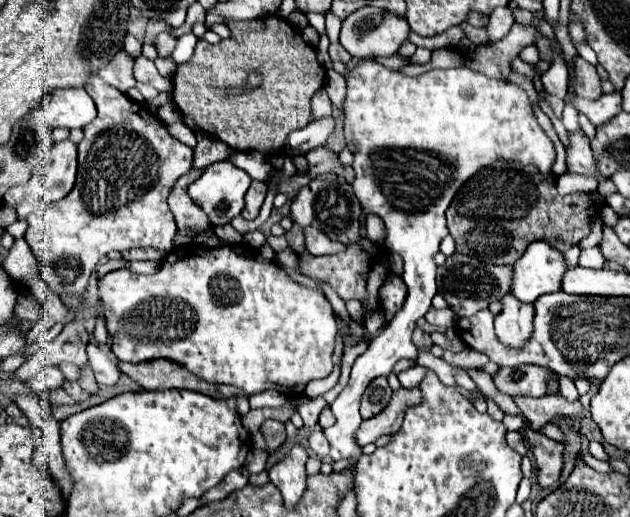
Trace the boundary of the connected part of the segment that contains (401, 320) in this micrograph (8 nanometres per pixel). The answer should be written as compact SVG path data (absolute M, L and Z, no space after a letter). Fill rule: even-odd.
M362 59L358 65L354 65L354 67L350 69L350 75L346 77L346 99L344 99L344 103L342 103L342 109L344 109L344 137L346 137L346 145L348 145L348 149L350 149L352 155L354 155L354 163L352 163L352 167L354 167L354 171L356 171L356 179L354 179L354 183L352 183L354 195L358 197L358 201L362 203L362 209L364 209L366 213L376 213L376 215L380 215L382 221L386 223L388 237L386 237L386 241L384 241L384 247L388 249L388 253L398 253L398 255L402 255L402 259L404 259L402 279L404 279L404 283L408 285L408 297L406 297L404 307L396 313L396 317L388 323L388 327L384 327L384 329L368 343L368 349L354 361L352 373L350 373L350 381L348 381L346 389L344 389L344 391L336 397L336 401L330 405L330 407L332 407L332 413L334 413L334 417L336 417L336 423L334 423L332 427L324 429L324 435L328 437L328 443L330 443L330 457L332 457L334 461L340 461L340 459L356 461L356 459L362 455L362 447L358 447L358 441L356 441L356 429L360 427L360 421L362 421L362 417L360 417L360 413L358 413L358 407L360 407L360 399L362 399L364 389L368 387L368 383L370 383L372 379L376 379L376 377L380 377L380 375L384 375L384 377L390 375L398 359L402 359L402 357L406 357L406 359L416 359L416 357L418 357L416 345L414 345L414 343L400 343L400 339L410 339L410 337L412 337L412 331L414 331L414 327L416 327L416 321L418 321L420 317L424 317L424 315L428 313L428 309L432 307L432 297L436 295L436 263L434 263L432 257L440 251L438 245L440 245L442 237L448 235L444 213L446 213L446 209L448 209L452 197L456 195L458 187L460 187L462 183L466 183L466 179L470 179L472 175L476 175L478 169L482 169L484 165L492 165L492 163L498 161L498 159L520 161L522 165L534 165L534 167L538 167L544 175L548 175L548 173L550 173L550 167L554 165L556 151L554 151L552 141L550 141L548 135L544 133L544 129L538 125L538 121L536 121L534 113L532 113L528 95L526 95L526 91L524 91L520 85L514 85L514 83L510 83L510 81L490 79L490 77L486 77L486 75L480 75L480 73L476 73L476 71L470 71L468 67L430 69L430 71L426 71L426 73L418 75L418 77L406 77L406 75L402 75L402 73L398 73L398 71L392 71L392 69L384 67L384 65L378 65L378 63L372 61L372 59Z

